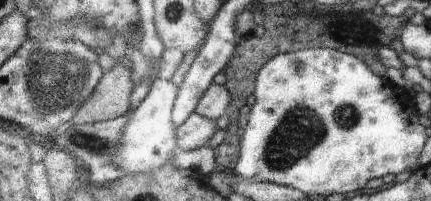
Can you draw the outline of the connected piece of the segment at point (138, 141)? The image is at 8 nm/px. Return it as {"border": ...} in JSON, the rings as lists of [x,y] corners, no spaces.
{"border":[[[156,79],[145,101],[132,111],[131,121],[126,125],[120,146],[112,158],[112,162],[127,175],[151,173],[172,159],[201,176],[210,177],[216,172],[213,149],[205,144],[191,151],[183,151],[175,140],[176,126],[172,120],[172,112],[175,109],[177,92],[178,88],[172,81]]]}

